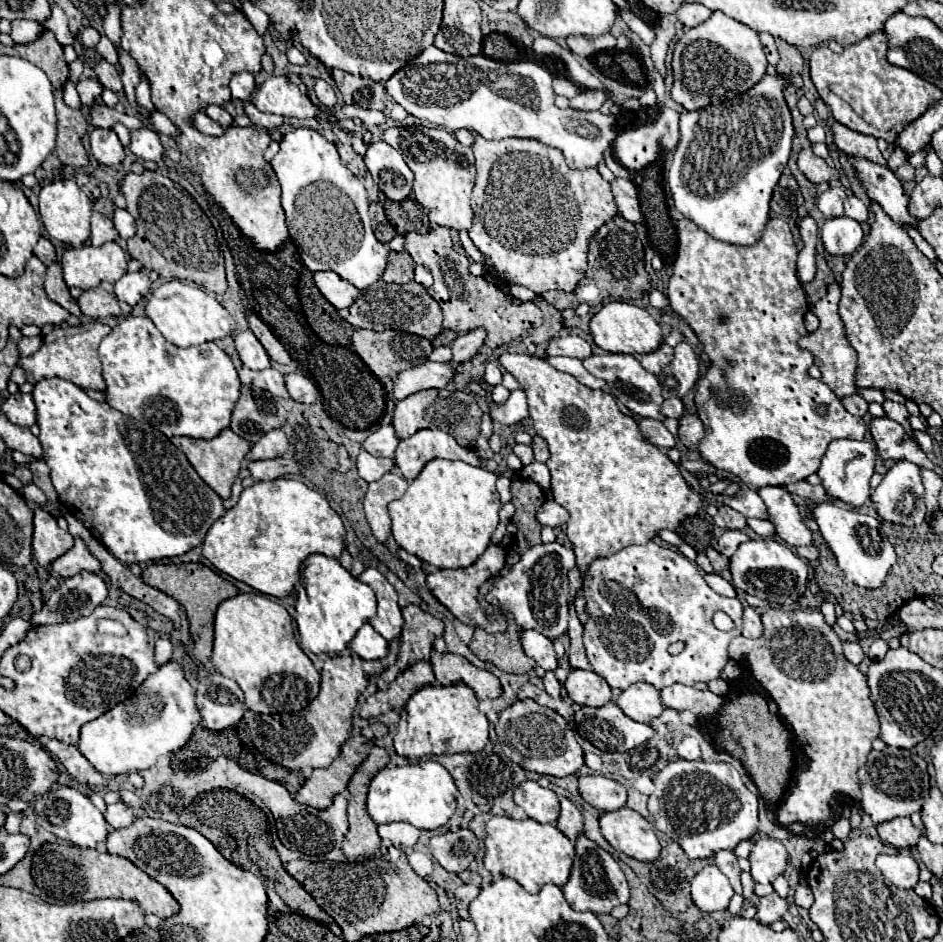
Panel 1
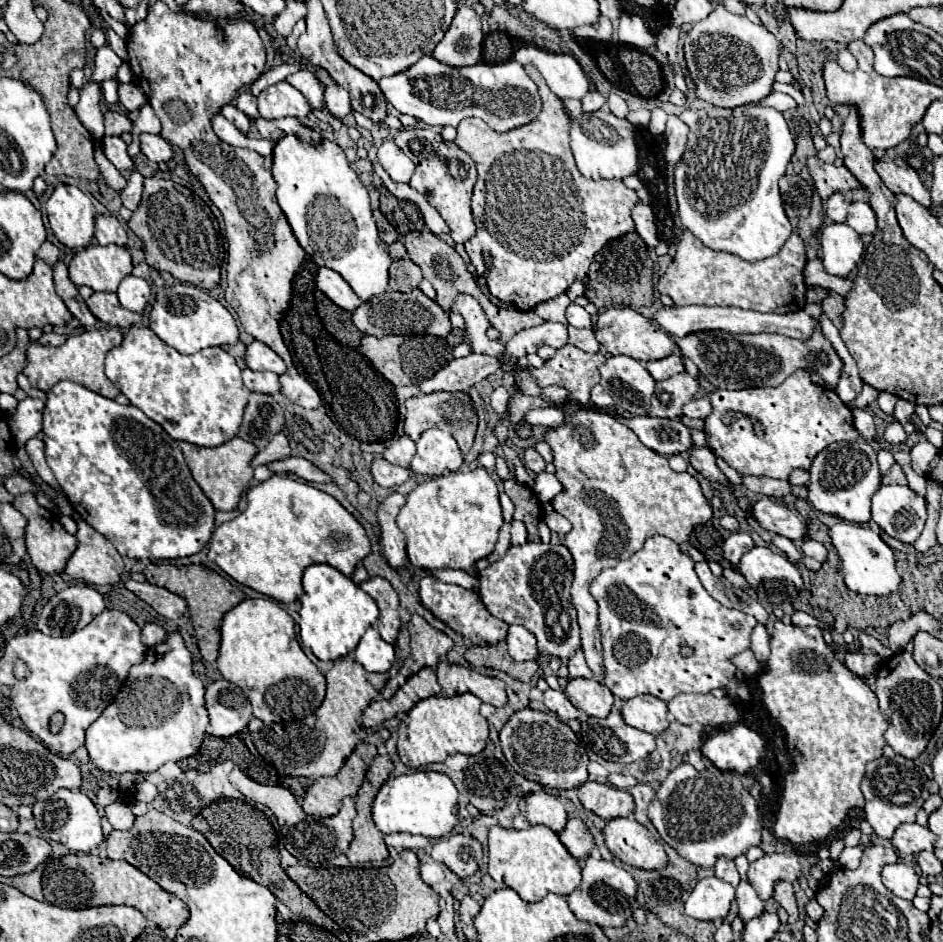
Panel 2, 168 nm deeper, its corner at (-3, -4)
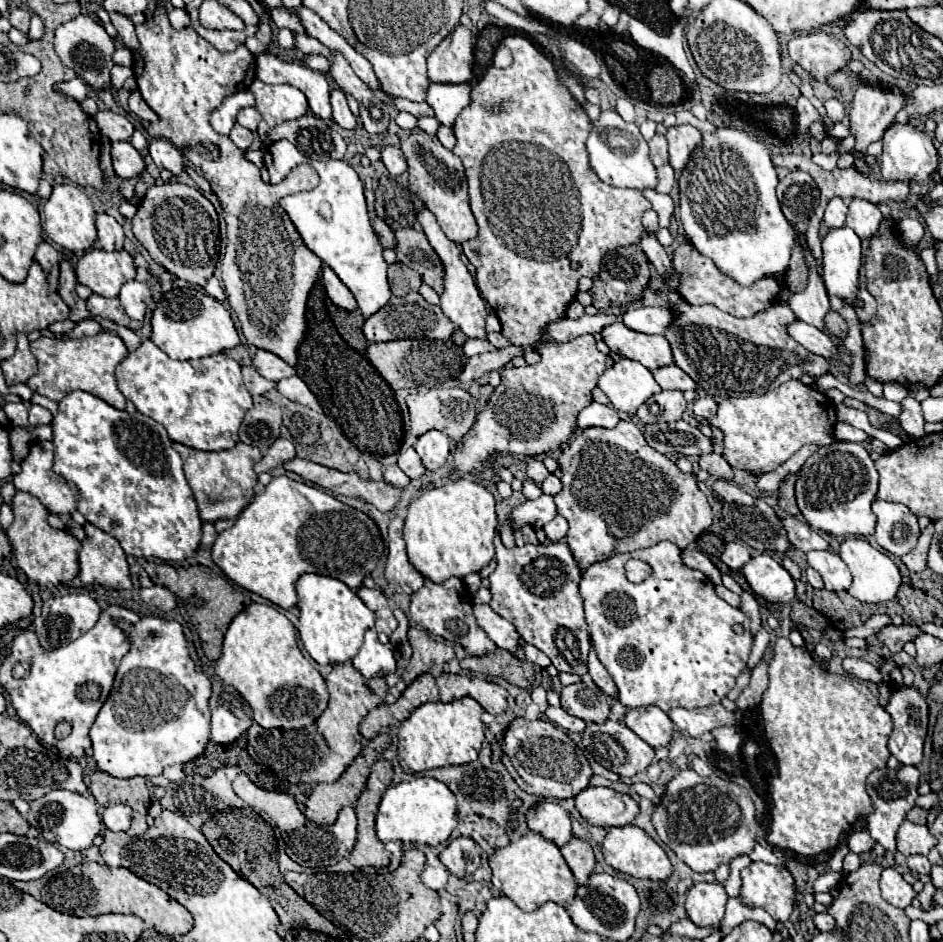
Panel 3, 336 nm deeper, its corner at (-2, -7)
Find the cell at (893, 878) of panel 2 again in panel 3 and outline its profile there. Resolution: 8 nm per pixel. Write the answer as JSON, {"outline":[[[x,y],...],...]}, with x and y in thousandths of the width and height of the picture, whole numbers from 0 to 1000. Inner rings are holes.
{"outline":[[[937,921],[933,932],[933,945],[935,945],[935,953],[950,964],[961,964],[971,951],[969,943],[948,921]]]}

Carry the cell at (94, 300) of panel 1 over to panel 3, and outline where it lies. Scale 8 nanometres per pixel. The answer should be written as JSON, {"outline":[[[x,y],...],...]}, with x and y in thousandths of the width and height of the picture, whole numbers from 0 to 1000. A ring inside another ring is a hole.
{"outline":[[[98,312],[93,318],[93,329],[98,335],[108,335],[115,338],[119,342],[123,342],[125,346],[134,346],[138,350],[146,350],[151,348],[151,342],[140,340],[138,335],[134,335],[134,331],[129,331],[129,325],[125,323],[125,316],[112,316],[106,312]]]}

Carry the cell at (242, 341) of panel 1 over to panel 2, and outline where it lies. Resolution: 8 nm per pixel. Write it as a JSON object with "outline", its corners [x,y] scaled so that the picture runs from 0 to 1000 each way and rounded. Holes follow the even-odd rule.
{"outline":[[[268,362],[262,368],[260,383],[262,383],[262,390],[268,394],[287,394],[294,398],[300,398],[304,394],[300,381],[290,370],[285,370],[281,364],[275,364],[275,362]]]}

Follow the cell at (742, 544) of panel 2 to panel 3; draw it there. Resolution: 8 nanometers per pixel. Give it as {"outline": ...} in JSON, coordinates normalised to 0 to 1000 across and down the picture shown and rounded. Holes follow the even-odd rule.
{"outline":[[[772,575],[766,590],[764,590],[764,594],[776,605],[785,605],[795,592],[797,592],[795,584],[785,575]]]}

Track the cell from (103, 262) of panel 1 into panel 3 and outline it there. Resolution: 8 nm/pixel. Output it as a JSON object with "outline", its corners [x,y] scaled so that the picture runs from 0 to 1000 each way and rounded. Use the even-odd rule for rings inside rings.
{"outline":[[[106,263],[93,265],[81,280],[81,295],[85,301],[93,304],[100,312],[123,316],[127,304],[140,297],[144,282],[134,265],[112,268]]]}

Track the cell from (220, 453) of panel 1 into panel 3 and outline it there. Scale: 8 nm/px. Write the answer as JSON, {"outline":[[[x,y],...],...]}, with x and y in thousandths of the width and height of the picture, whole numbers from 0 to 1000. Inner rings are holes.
{"outline":[[[252,469],[244,478],[233,480],[214,480],[193,471],[185,471],[185,478],[193,484],[197,510],[206,522],[206,529],[212,539],[214,554],[229,554],[233,550],[250,550],[267,531],[269,516],[274,512],[269,501],[269,490],[278,486],[278,480],[271,473]]]}

